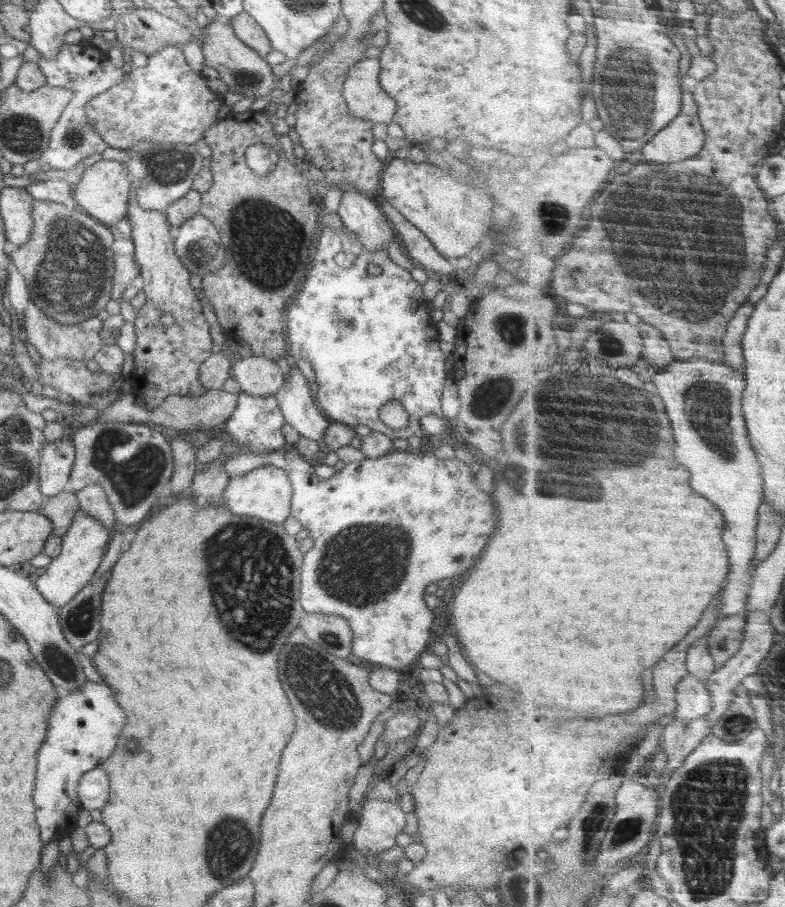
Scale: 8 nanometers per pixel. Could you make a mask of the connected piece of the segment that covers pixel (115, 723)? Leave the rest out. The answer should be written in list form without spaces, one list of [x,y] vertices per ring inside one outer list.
[[[86,681],[73,692],[58,690],[46,742],[38,750],[38,772],[34,806],[40,836],[44,845],[69,836],[77,828],[82,804],[77,796],[80,778],[100,766],[114,752],[120,730],[126,724],[126,714],[114,700],[114,692],[104,682]]]

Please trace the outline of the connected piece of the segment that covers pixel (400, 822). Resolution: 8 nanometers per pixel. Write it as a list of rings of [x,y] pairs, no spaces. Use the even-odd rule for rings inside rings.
[[[376,776],[371,779],[365,792],[364,807],[357,816],[358,828],[353,836],[353,845],[362,856],[379,855],[383,850],[392,848],[396,842],[396,836],[405,829],[405,813],[401,810],[398,798],[400,794],[385,780],[378,780]]]

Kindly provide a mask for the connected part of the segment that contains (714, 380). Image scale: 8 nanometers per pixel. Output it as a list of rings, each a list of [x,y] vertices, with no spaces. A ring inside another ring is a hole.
[[[690,359],[677,360],[657,374],[653,383],[668,404],[668,414],[672,416],[676,438],[680,440],[676,456],[694,474],[692,486],[716,502],[728,520],[726,542],[732,570],[722,595],[720,617],[747,613],[751,586],[757,573],[754,560],[759,547],[760,488],[764,502],[764,478],[760,478],[762,464],[750,442],[748,428],[744,428],[743,396],[747,376],[744,371],[738,371],[726,362]],[[698,422],[706,424],[706,436],[696,426]]]

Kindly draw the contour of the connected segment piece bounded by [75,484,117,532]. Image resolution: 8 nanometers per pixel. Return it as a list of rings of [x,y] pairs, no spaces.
[[[89,484],[75,492],[80,510],[99,520],[109,531],[114,531],[113,525],[117,521],[104,489],[99,484]]]

